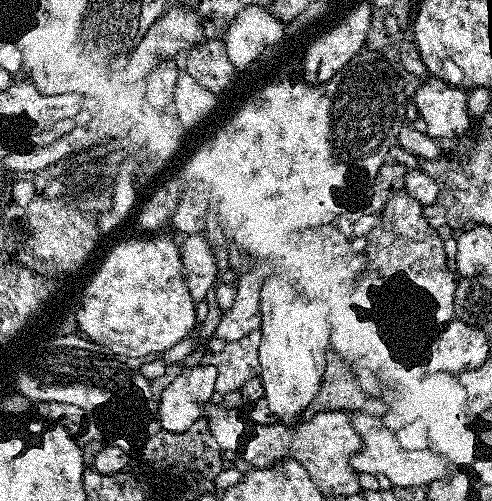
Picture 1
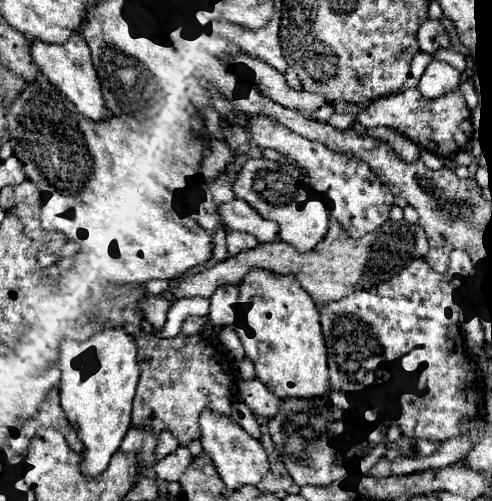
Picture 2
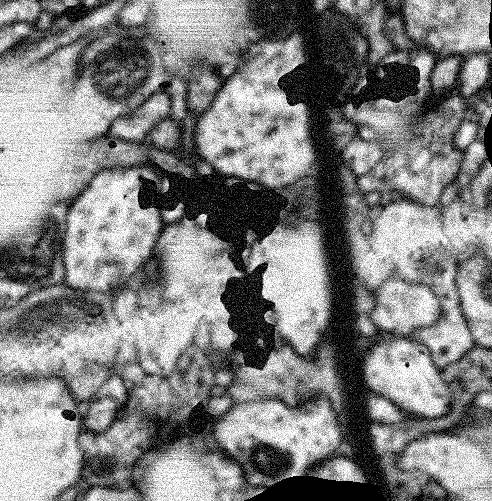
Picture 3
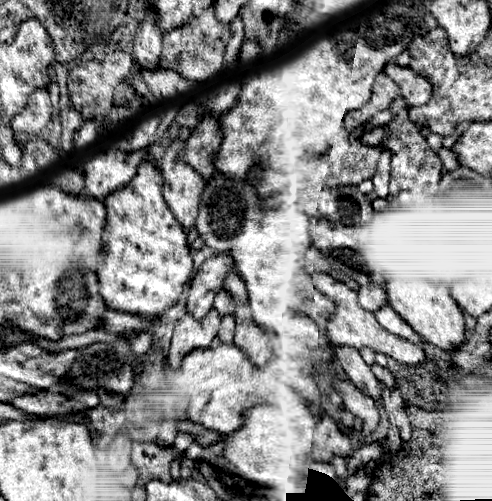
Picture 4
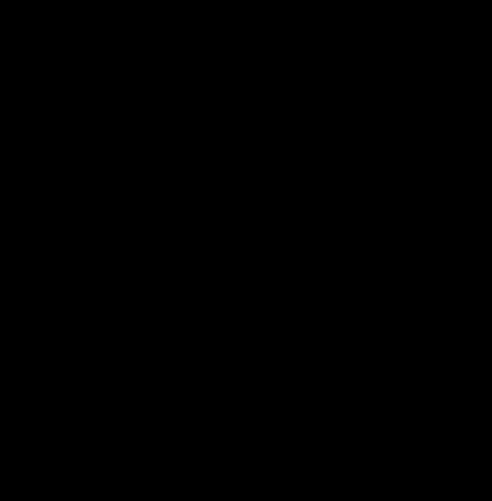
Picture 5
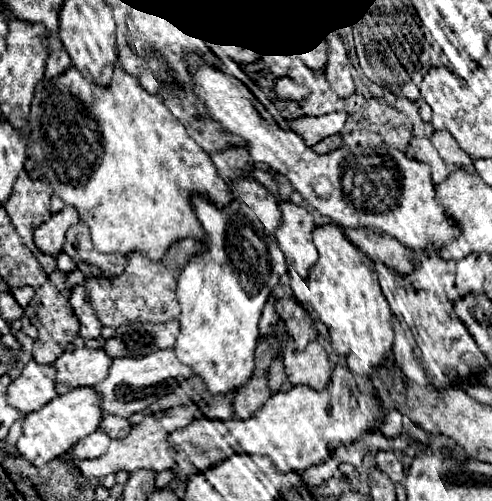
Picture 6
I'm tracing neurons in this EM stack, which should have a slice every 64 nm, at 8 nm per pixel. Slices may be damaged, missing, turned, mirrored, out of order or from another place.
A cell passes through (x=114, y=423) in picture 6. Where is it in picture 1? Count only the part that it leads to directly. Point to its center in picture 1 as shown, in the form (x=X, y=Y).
(x=403, y=412)

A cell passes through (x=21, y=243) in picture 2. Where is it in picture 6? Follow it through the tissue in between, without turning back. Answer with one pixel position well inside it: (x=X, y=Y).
(x=47, y=320)

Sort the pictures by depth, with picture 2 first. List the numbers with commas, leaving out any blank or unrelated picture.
2, 3, 1, 4, 6

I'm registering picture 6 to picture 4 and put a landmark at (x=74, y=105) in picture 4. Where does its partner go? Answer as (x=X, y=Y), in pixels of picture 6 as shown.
(x=413, y=141)

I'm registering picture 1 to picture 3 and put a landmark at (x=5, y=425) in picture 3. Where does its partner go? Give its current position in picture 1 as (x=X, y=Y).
(x=1, y=462)

